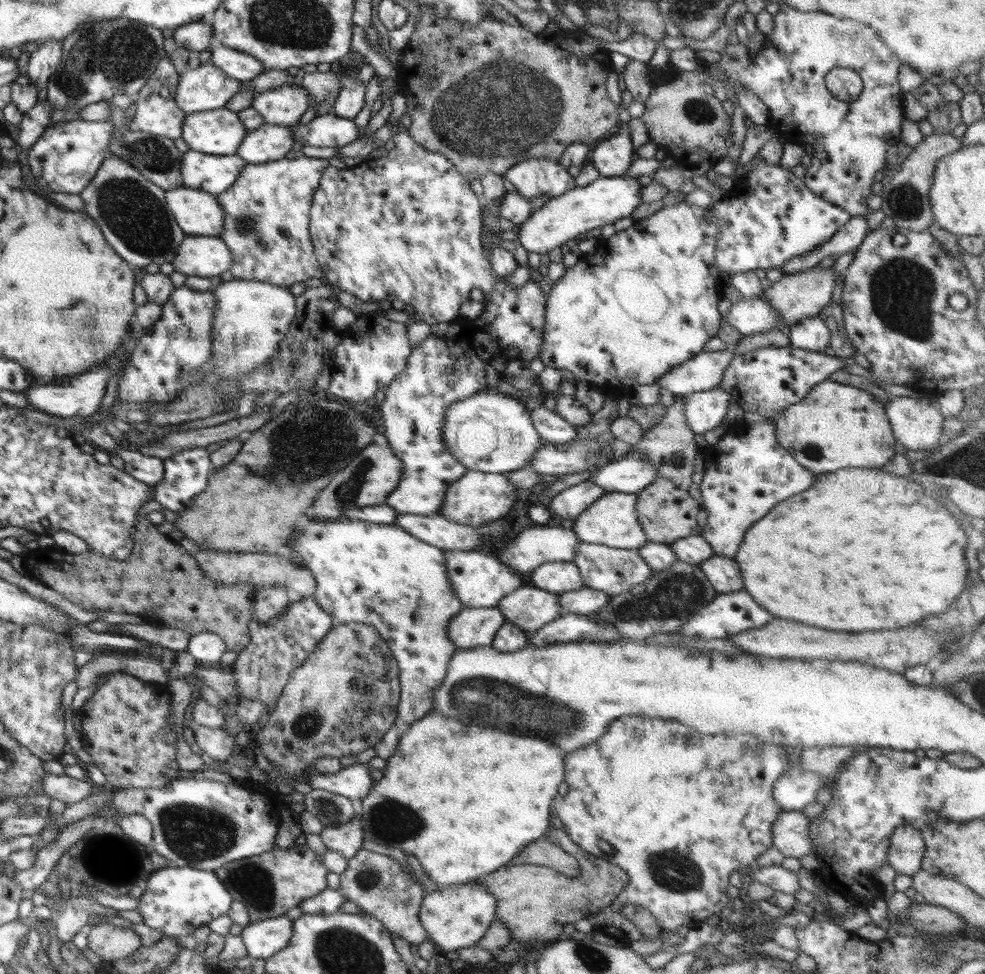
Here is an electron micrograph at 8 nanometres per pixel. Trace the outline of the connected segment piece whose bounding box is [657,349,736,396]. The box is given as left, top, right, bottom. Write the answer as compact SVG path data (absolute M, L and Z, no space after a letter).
M734 350L702 351L689 361L675 366L657 380L661 388L677 395L713 389L719 386L725 366L734 358Z

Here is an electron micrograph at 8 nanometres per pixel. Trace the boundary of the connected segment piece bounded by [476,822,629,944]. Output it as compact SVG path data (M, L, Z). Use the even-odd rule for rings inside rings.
M550 822L543 839L557 844L576 858L580 868L578 877L570 878L558 870L550 869L549 866L528 865L526 870L526 865L506 864L476 880L498 899L495 918L506 925L511 938L520 944L563 937L562 928L565 924L608 908L629 881L628 873L619 866L576 846L564 828L556 828Z

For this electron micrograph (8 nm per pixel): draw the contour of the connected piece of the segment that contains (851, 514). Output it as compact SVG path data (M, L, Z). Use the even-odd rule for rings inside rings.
M860 467L838 469L830 474L817 473L818 482L810 490L783 500L750 526L733 556L742 575L742 589L750 594L760 606L764 606L770 614L774 614L778 618L794 618L794 620L810 624L810 626L820 626L820 628L828 628L828 630L844 630L844 632L900 628L900 626L920 622L922 618L926 618L930 614L945 611L954 602L954 598L966 588L964 584L968 580L968 572L966 572L968 565L964 564L966 535L960 527L960 523L944 507L943 503L938 502L936 498L932 500L930 490L928 490L930 492L930 496L928 496L926 489L909 477L897 476L893 473L884 474L880 470L880 468L876 470L876 468ZM832 610L856 610L856 612L864 612L864 614L848 614L848 612L832 612Z

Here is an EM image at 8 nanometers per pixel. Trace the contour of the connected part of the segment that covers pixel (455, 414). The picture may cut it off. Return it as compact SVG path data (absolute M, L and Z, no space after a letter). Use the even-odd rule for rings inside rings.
M492 390L478 391L468 398L453 402L445 410L442 438L451 455L468 471L507 473L528 467L542 438L532 425L524 403Z

